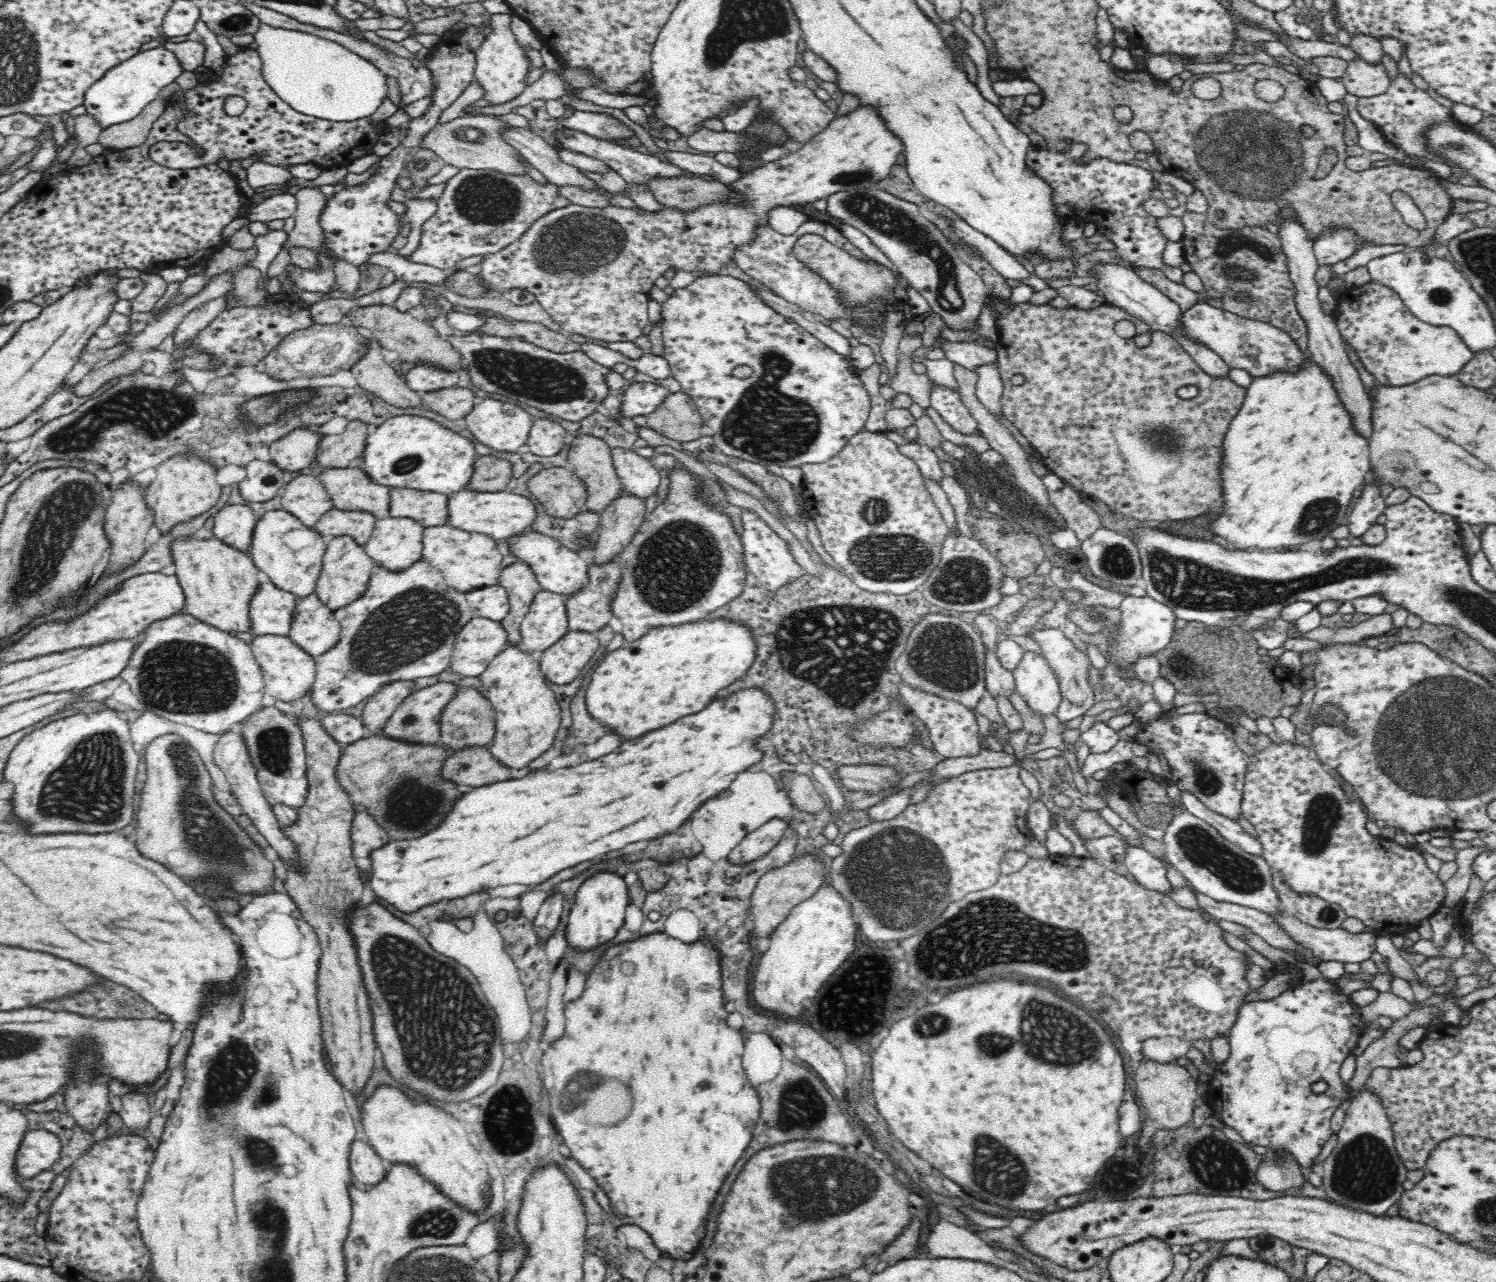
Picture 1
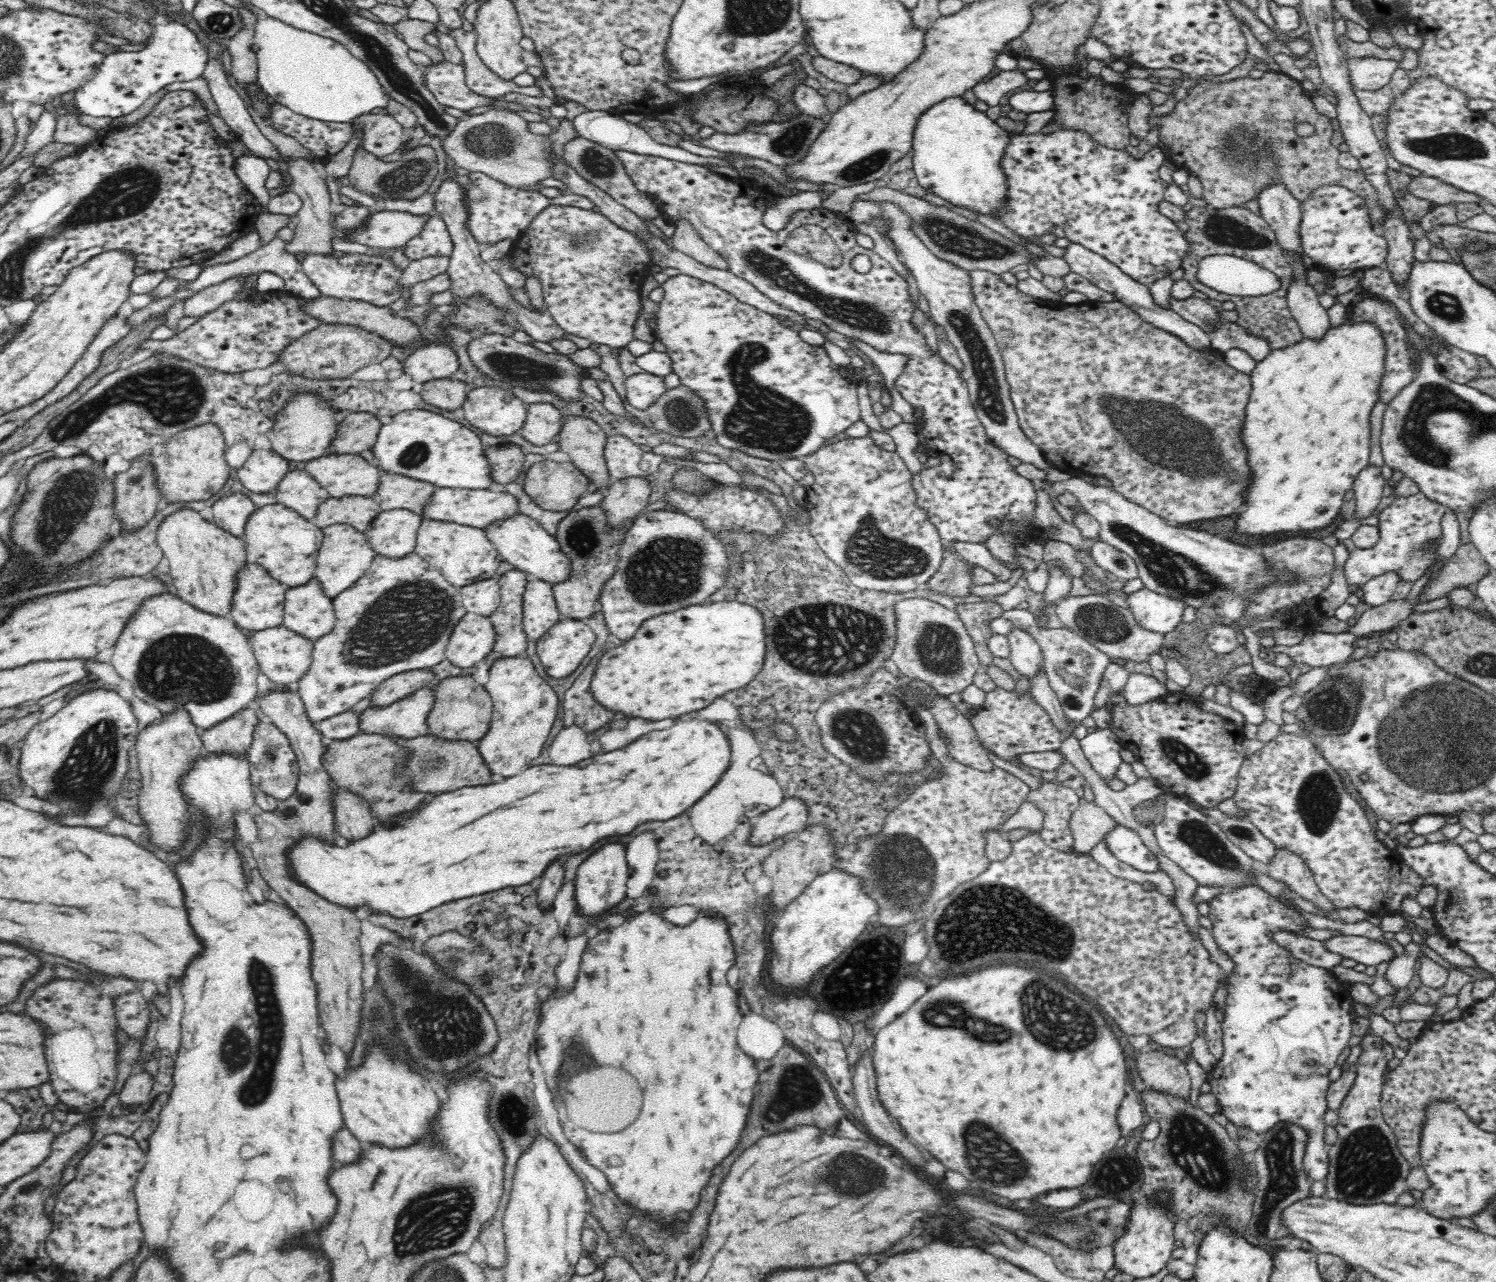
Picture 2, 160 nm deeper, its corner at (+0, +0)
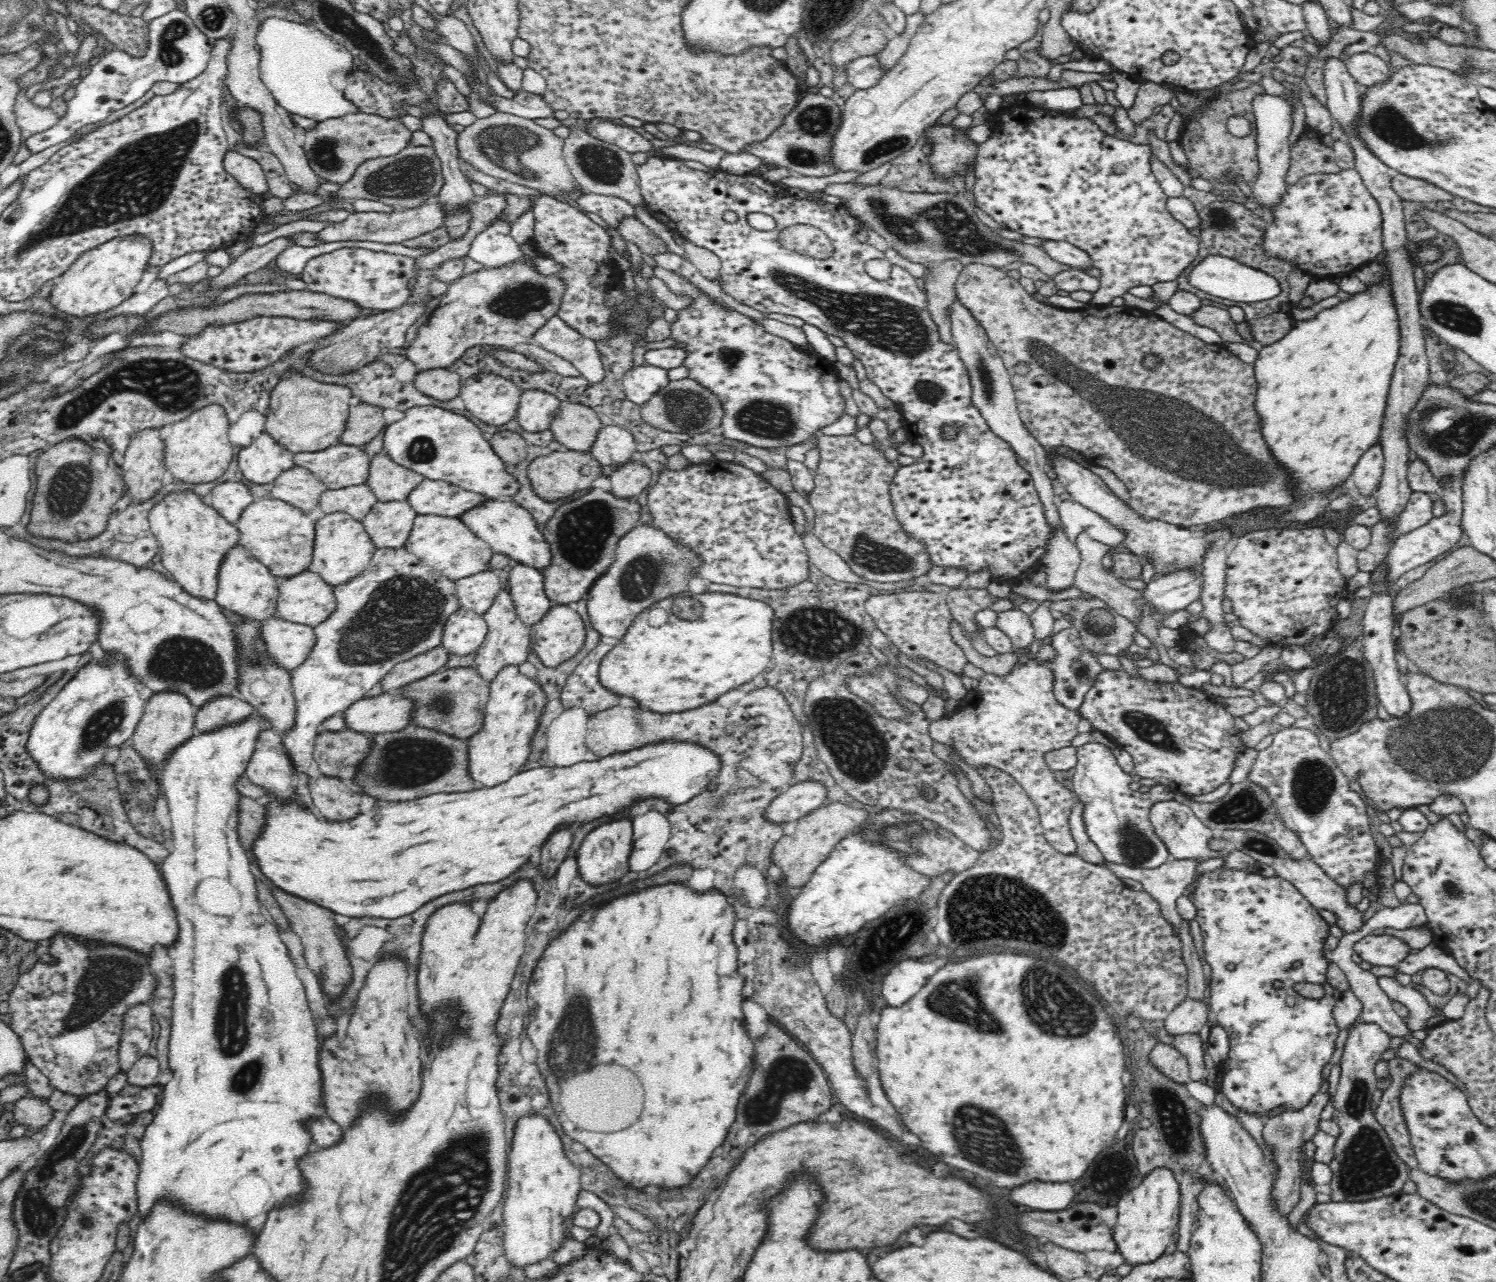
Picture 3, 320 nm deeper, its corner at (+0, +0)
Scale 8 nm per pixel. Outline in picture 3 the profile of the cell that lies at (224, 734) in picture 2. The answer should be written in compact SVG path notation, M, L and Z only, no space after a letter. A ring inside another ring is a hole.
M228 694L212 696L200 708L196 708L194 730L196 733L212 731L217 727L249 718L256 712L253 704L238 697Z

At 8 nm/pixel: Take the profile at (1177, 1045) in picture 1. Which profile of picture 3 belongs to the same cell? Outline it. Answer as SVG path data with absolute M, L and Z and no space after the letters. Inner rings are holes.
M1187 996L1178 1002L1165 1018L1165 1028L1171 1034L1198 1033L1208 1022L1208 1003Z

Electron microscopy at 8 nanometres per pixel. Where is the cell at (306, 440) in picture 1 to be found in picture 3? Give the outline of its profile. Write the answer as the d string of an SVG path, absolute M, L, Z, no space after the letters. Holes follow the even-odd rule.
M289 369L270 390L265 432L293 453L324 450L340 443L352 395L348 386L319 382Z

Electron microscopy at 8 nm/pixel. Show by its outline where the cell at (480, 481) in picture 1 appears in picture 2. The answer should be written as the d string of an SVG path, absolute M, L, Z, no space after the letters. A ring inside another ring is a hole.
M495 444L485 449L486 458L491 464L491 475L498 484L512 482L518 478L524 466L525 455L518 444Z

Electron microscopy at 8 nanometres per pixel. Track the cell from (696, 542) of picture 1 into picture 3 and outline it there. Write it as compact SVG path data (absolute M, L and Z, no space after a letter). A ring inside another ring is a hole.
M638 525L629 530L614 552L614 562L590 586L586 607L594 630L601 636L620 640L636 614L662 598L669 600L674 595L689 593L688 580L694 578L692 570L700 566L700 557L652 525Z

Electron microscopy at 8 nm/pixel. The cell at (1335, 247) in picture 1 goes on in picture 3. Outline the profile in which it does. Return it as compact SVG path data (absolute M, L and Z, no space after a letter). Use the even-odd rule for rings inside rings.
M1354 169L1340 170L1332 174L1306 174L1298 182L1286 186L1280 200L1269 207L1273 220L1264 228L1262 249L1265 256L1288 262L1310 276L1346 274L1350 266L1361 266L1374 261L1384 249L1382 213L1378 201L1363 183L1360 173Z

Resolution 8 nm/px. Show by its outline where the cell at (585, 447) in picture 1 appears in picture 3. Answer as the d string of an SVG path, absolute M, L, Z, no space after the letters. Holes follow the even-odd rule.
M562 400L548 428L553 437L566 448L589 452L596 440L596 432L602 425L593 408Z

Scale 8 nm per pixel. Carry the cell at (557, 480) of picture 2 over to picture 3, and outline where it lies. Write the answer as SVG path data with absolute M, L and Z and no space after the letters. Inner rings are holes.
M554 450L533 458L527 467L532 488L544 500L568 499L591 488L592 482L603 476L600 464L589 452Z

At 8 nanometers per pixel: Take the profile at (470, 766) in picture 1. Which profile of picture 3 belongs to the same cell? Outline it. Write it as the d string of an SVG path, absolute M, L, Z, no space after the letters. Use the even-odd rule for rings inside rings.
M411 723L403 730L384 732L371 736L373 746L369 754L356 765L356 775L350 779L352 787L360 795L372 796L376 800L384 802L402 802L402 800L414 800L424 798L426 794L438 794L438 792L470 792L476 788L472 784L468 774L468 752L465 739L459 739L448 734L426 729Z

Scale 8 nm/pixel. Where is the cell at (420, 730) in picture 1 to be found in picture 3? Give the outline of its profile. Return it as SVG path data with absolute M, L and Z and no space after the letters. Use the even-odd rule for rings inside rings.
M384 692L352 702L342 714L347 729L374 736L403 730L413 723L412 699L393 692Z

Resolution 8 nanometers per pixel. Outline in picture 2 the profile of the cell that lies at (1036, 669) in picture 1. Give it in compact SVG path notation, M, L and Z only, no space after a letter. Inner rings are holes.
M1013 626L1006 633L1010 645L1010 656L1012 666L1024 674L1026 678L1032 678L1042 664L1042 655L1040 645L1037 644L1035 636L1031 632L1026 632L1017 626Z

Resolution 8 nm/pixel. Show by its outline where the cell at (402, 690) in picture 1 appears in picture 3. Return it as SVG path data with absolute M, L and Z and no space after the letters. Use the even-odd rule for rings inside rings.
M440 644L426 652L414 654L404 662L396 663L396 666L381 680L384 692L396 693L398 688L414 680L420 680L428 674L434 674L436 671L447 668L448 655L449 652L444 645Z

